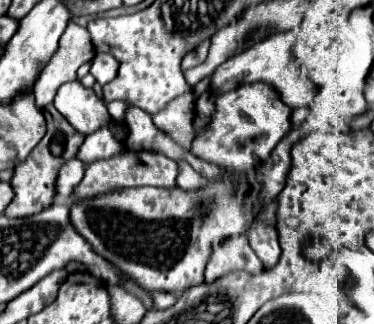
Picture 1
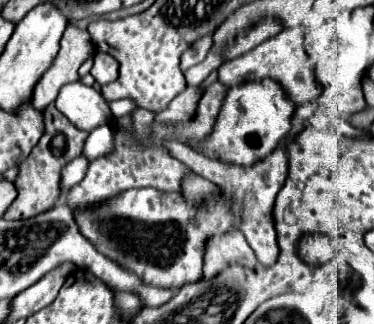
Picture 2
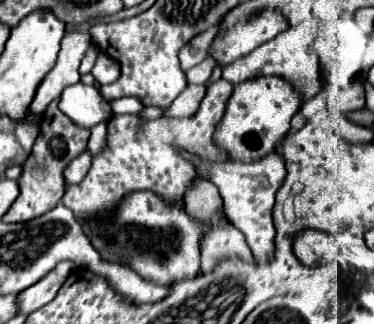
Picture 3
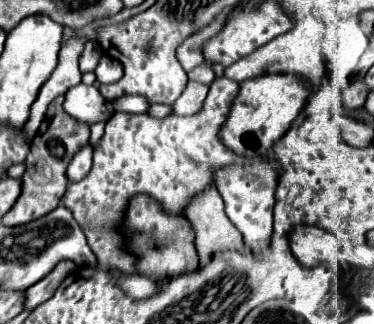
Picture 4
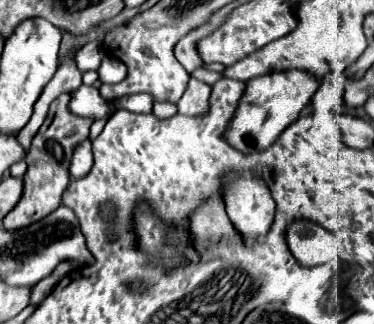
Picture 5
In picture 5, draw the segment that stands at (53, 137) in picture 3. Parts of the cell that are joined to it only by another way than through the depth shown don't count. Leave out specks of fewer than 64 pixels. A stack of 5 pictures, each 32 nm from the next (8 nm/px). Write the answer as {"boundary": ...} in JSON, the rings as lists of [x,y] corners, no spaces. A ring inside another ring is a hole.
{"boundary":[[[68,94],[58,96],[50,104],[50,112],[48,112],[44,124],[40,126],[38,134],[32,140],[32,146],[26,154],[28,170],[24,174],[24,192],[22,192],[16,208],[12,208],[12,212],[8,212],[8,216],[4,216],[4,220],[2,220],[2,226],[6,230],[24,228],[32,222],[38,222],[44,216],[48,216],[48,212],[54,212],[60,206],[60,198],[70,184],[68,166],[70,166],[72,154],[74,154],[76,146],[88,138],[90,124],[92,124],[92,120],[84,120],[84,118],[70,114],[66,104],[68,104]]]}

